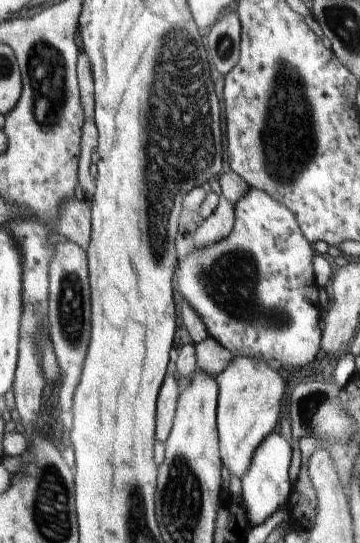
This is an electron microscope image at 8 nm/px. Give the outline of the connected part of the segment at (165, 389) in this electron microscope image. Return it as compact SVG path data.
M169 373L162 383L156 405L155 437L162 443L166 443L172 430L180 389L174 377Z

